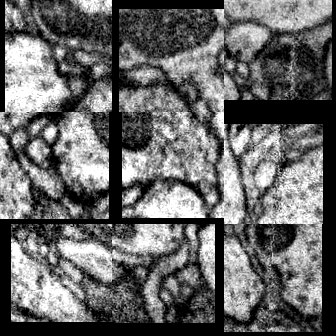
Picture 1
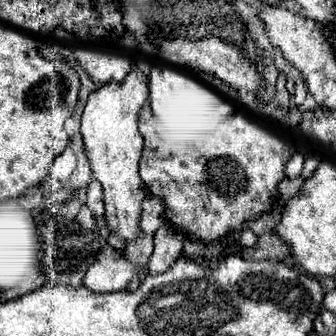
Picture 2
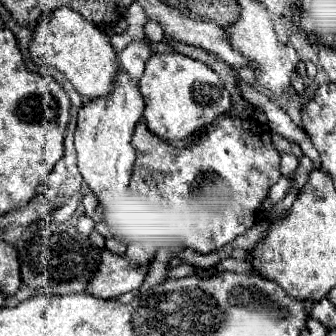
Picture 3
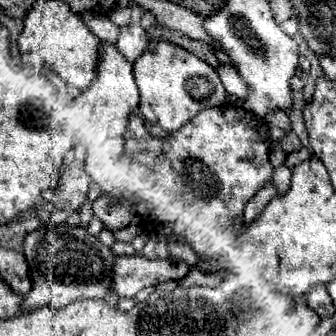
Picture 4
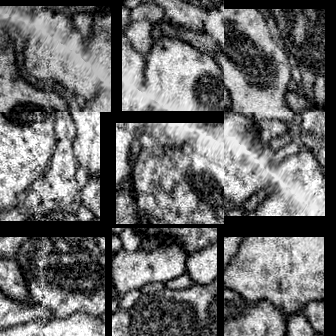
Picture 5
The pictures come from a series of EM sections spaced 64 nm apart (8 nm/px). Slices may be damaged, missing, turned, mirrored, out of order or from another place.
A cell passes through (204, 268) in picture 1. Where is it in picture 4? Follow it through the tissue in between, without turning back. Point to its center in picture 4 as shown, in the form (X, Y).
(54, 35)

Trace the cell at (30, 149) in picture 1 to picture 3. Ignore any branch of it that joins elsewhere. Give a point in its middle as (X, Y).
(289, 165)

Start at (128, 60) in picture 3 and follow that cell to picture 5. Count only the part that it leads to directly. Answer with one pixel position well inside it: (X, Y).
(140, 34)

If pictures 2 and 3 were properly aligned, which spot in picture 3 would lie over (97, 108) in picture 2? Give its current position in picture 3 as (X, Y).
(89, 125)

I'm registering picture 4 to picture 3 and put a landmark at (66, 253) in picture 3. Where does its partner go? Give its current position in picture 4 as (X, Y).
(72, 259)

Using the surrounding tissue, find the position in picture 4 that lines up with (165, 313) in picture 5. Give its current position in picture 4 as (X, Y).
(174, 313)

